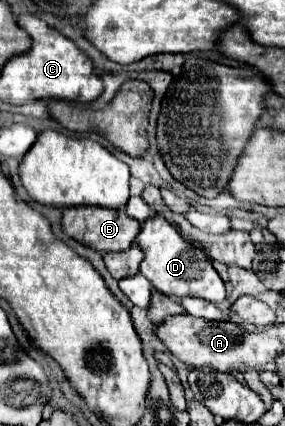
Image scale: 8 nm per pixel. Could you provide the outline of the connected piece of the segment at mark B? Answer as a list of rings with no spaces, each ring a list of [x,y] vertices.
[[[69,207],[63,211],[63,221],[61,221],[63,233],[73,237],[75,241],[83,243],[85,247],[91,247],[99,253],[109,253],[109,251],[125,251],[133,245],[141,225],[125,215],[123,209],[105,209],[105,207]]]

